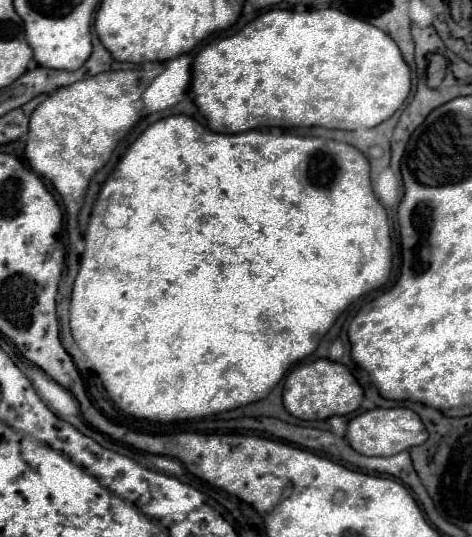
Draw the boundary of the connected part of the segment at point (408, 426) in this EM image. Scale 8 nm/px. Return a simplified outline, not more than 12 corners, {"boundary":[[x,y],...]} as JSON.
{"boundary":[[405,407],[355,415],[347,441],[361,455],[395,455],[427,431]]}

